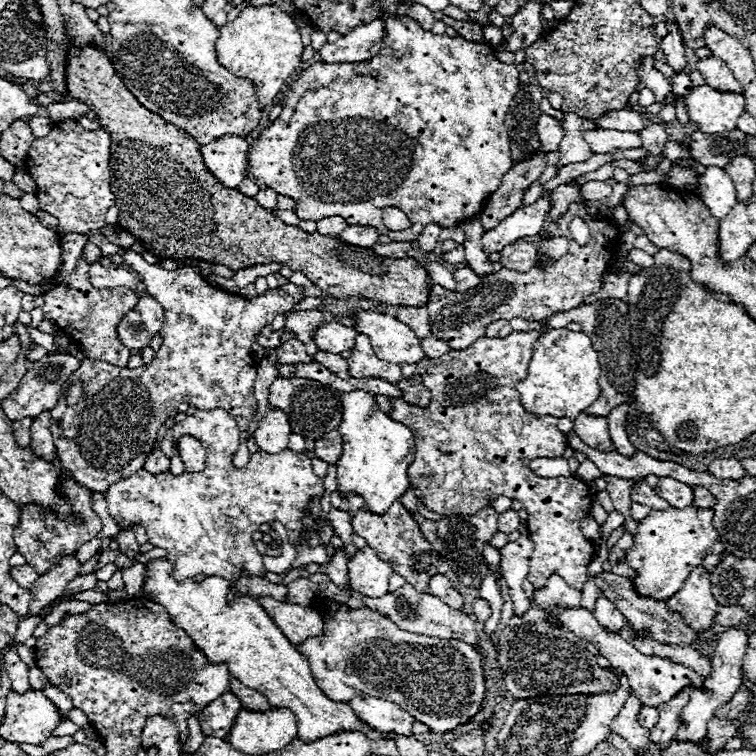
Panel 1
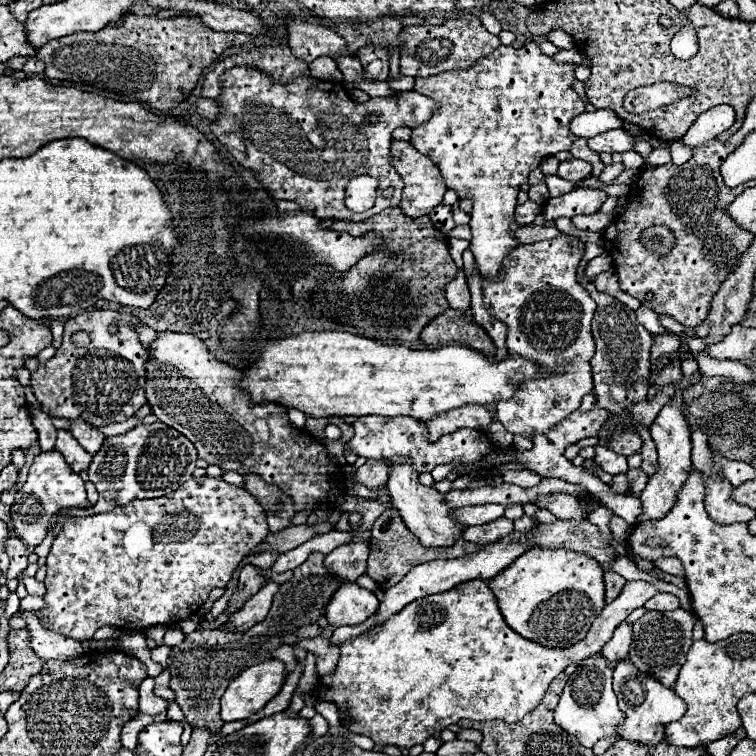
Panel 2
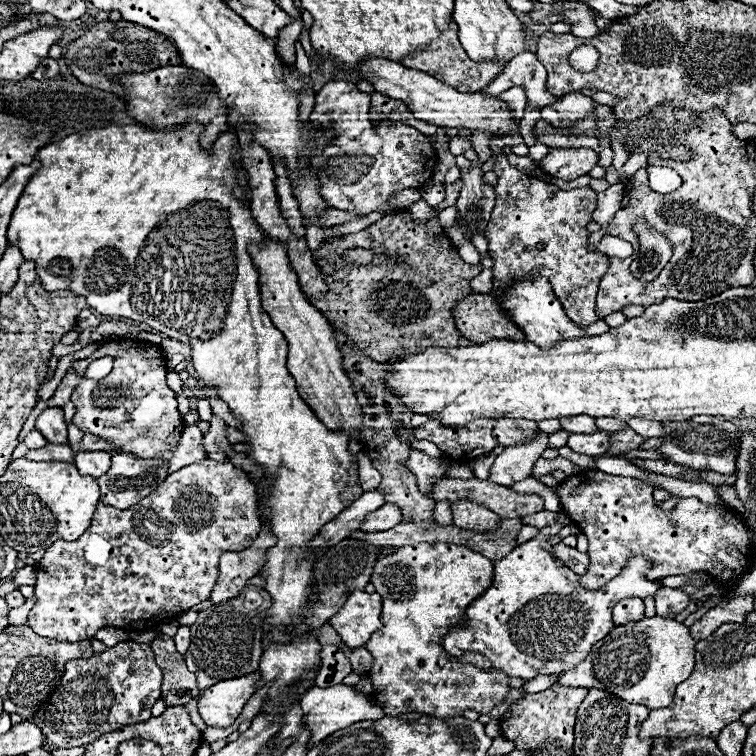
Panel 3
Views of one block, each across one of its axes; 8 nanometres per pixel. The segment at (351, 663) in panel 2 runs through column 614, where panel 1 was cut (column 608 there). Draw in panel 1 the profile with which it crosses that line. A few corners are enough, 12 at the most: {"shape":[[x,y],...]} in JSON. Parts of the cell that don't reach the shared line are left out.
{"shape":[[604,594],[594,616],[610,632],[620,632],[626,618]]}

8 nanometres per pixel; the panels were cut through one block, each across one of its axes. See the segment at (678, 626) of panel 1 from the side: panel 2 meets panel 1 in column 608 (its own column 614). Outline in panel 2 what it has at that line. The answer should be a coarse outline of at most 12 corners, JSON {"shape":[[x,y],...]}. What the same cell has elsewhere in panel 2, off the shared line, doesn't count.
{"shape":[[606,572],[606,602],[612,602],[624,588],[616,572]]}

